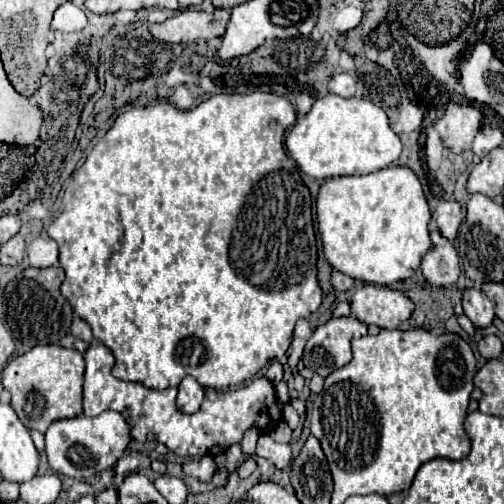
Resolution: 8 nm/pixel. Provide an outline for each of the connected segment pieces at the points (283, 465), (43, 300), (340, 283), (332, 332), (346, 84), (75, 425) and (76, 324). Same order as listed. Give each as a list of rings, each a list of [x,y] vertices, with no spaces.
[[[261,435],[257,441],[257,457],[267,459],[275,469],[287,469],[293,461],[289,443],[277,443],[269,435]]]
[[[29,267],[23,271],[21,279],[13,279],[5,287],[3,297],[7,305],[7,325],[25,347],[31,349],[37,345],[59,343],[61,337],[65,337],[65,333],[69,331],[71,307],[67,299],[59,293],[63,279],[65,279],[65,273],[61,267],[47,267],[47,269]]]
[[[333,271],[333,275],[331,275],[331,285],[333,285],[337,291],[349,291],[349,289],[355,285],[355,281],[353,281],[351,277],[343,275],[343,273]]]
[[[333,317],[329,319],[325,325],[319,325],[313,333],[313,337],[307,341],[305,351],[303,351],[303,365],[307,369],[311,369],[313,373],[319,373],[321,377],[327,377],[329,373],[333,373],[335,369],[347,365],[351,361],[351,339],[353,337],[363,337],[367,335],[367,325],[357,321],[355,317]]]
[[[341,73],[341,75],[333,75],[329,79],[329,91],[335,95],[341,95],[345,99],[355,97],[355,79],[349,73]]]
[[[105,411],[97,417],[73,417],[73,419],[61,419],[55,421],[47,433],[45,433],[45,451],[49,465],[55,473],[67,475],[67,477],[91,477],[111,465],[117,463],[117,459],[123,455],[125,447],[131,441],[129,423],[121,413],[117,411]]]
[[[77,315],[73,317],[71,335],[73,335],[73,337],[77,337],[77,339],[81,339],[81,341],[85,341],[85,343],[91,343],[91,341],[93,341],[93,335],[91,335],[91,329],[89,329],[89,325],[87,325],[83,319],[79,319]]]

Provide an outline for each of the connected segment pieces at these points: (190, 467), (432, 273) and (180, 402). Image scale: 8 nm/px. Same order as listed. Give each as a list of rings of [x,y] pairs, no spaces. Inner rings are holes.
[[[201,457],[201,459],[185,463],[183,471],[185,471],[185,475],[189,475],[189,477],[205,483],[205,481],[211,481],[211,477],[215,475],[217,463],[215,463],[213,457]]]
[[[431,227],[433,247],[421,259],[423,277],[437,287],[449,287],[459,279],[459,259],[453,243]]]
[[[183,377],[177,395],[177,409],[183,413],[197,413],[205,399],[205,389],[197,383],[195,377]]]

